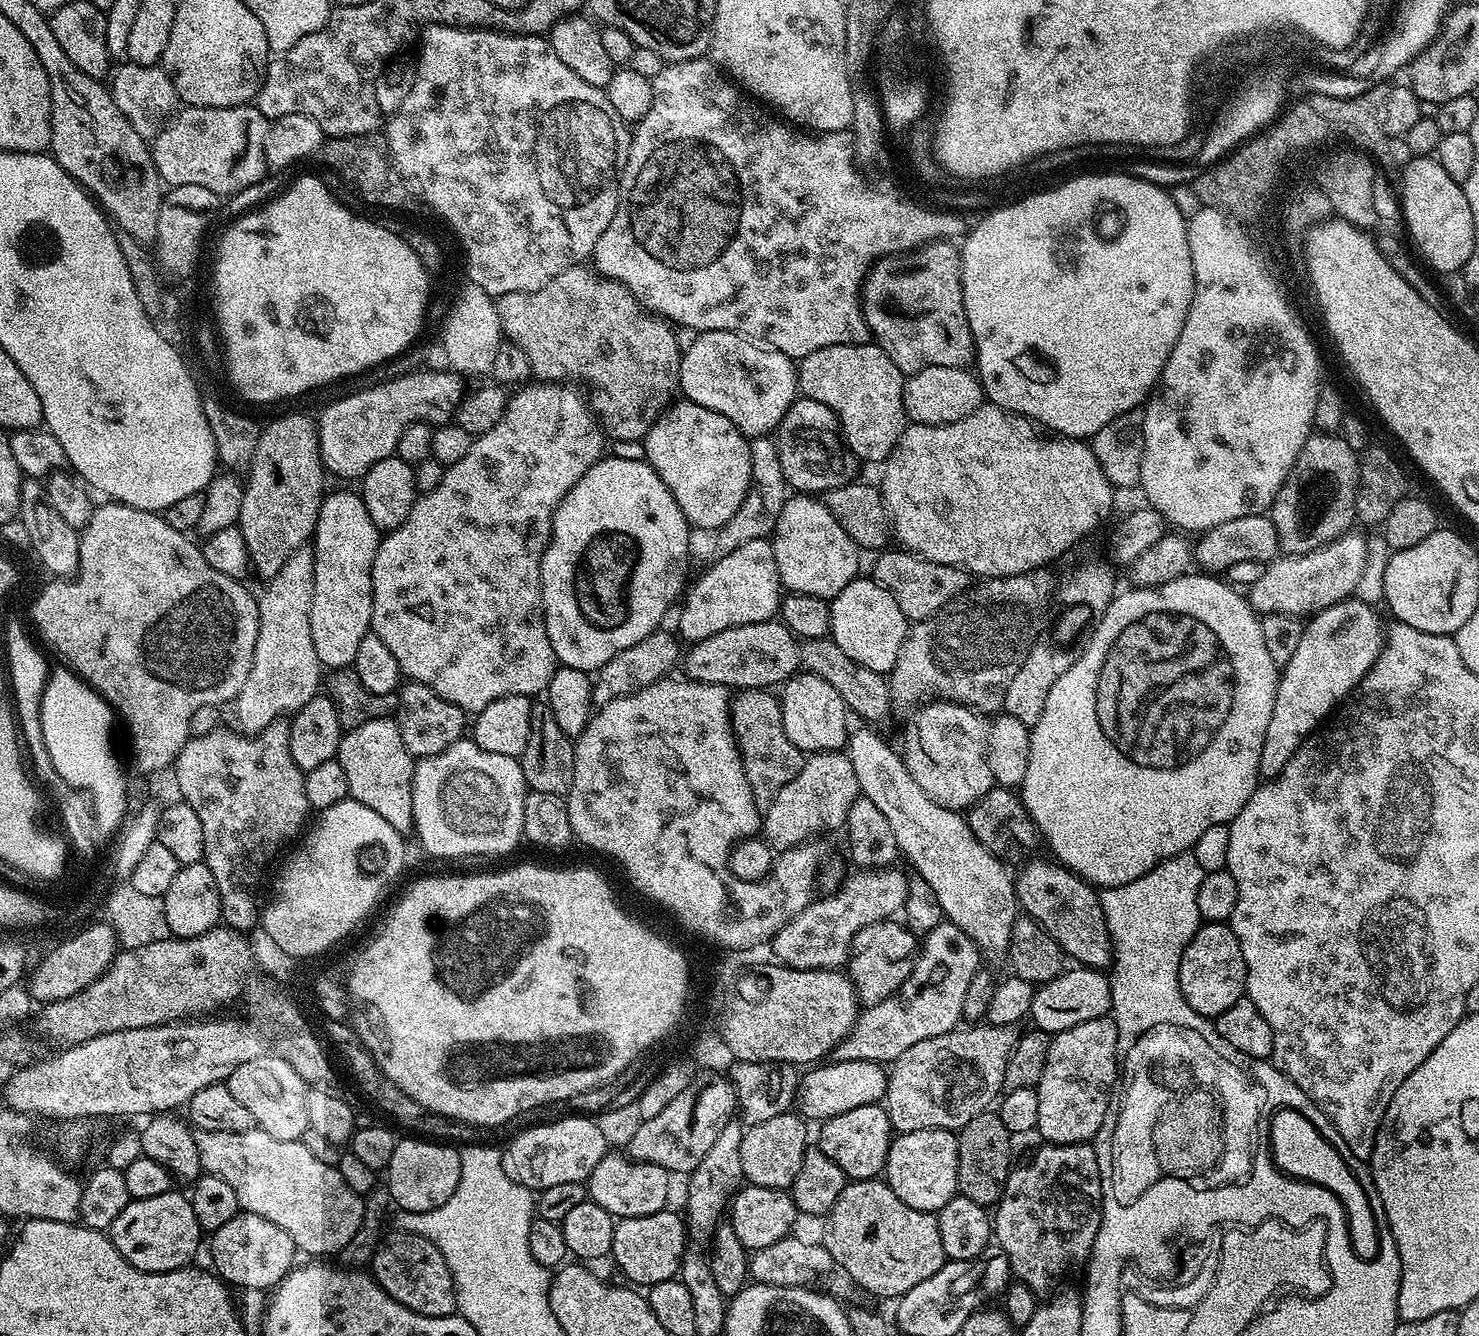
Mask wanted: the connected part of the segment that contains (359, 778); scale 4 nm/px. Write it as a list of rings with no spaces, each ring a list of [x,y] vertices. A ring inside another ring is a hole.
[[[383,716],[382,718],[374,718],[370,722],[362,722],[362,726],[357,728],[347,729],[340,737],[340,745],[337,748],[335,759],[346,774],[346,786],[351,799],[362,802],[362,806],[370,806],[370,810],[374,810],[374,814],[379,814],[386,822],[390,822],[390,826],[394,826],[394,830],[401,834],[413,831],[412,769],[414,758],[402,742],[395,719]]]

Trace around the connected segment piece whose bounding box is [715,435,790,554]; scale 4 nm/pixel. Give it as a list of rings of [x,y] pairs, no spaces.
[[[771,435],[754,436],[749,439],[750,446],[750,486],[746,490],[746,498],[742,498],[742,506],[715,533],[717,553],[738,550],[746,542],[766,540],[776,531],[778,514],[782,514],[782,506],[786,506],[790,489],[786,482],[786,474],[782,474],[782,462],[778,458],[778,446]]]

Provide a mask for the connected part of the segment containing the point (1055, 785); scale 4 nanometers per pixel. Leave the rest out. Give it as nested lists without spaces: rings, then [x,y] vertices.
[[[1185,574],[1177,578],[1177,580],[1158,585],[1156,588],[1133,587],[1132,592],[1121,591],[1113,596],[1108,604],[1108,609],[1099,613],[1098,619],[1087,637],[1087,639],[1089,638],[1088,645],[1085,643],[1081,647],[1074,666],[1070,666],[1070,670],[1066,670],[1066,674],[1062,674],[1062,678],[1058,678],[1058,682],[1054,682],[1054,687],[1050,690],[1049,696],[1046,697],[1046,706],[1042,710],[1042,718],[1038,718],[1038,722],[1031,725],[1030,728],[1029,761],[1026,762],[1026,777],[1018,788],[1018,795],[1024,801],[1024,808],[1030,814],[1030,818],[1036,824],[1037,833],[1042,834],[1043,843],[1045,840],[1048,843],[1049,850],[1053,852],[1051,855],[1058,858],[1059,863],[1067,866],[1076,876],[1081,876],[1083,880],[1087,880],[1089,884],[1100,890],[1113,888],[1114,886],[1126,886],[1126,882],[1132,882],[1134,878],[1142,878],[1142,874],[1154,870],[1154,866],[1158,866],[1163,860],[1168,860],[1171,856],[1177,856],[1192,849],[1198,842],[1198,838],[1202,838],[1202,834],[1206,834],[1206,830],[1210,830],[1210,826],[1231,824],[1232,819],[1238,814],[1238,810],[1242,810],[1242,806],[1246,806],[1246,802],[1254,794],[1258,781],[1261,779],[1262,742],[1266,742],[1266,726],[1270,726],[1270,714],[1274,710],[1274,698],[1276,697],[1276,685],[1278,683],[1278,665],[1266,651],[1266,642],[1262,639],[1262,626],[1258,614],[1252,608],[1252,605],[1248,603],[1247,595],[1215,575],[1192,575]]]

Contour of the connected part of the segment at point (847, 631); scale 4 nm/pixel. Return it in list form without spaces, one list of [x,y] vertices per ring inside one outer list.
[[[857,578],[851,580],[837,596],[833,596],[830,610],[831,640],[858,666],[866,666],[866,670],[889,673],[898,662],[898,650],[902,650],[902,642],[906,638],[910,621],[898,610],[898,602],[894,602],[894,594],[886,590],[877,580]]]

